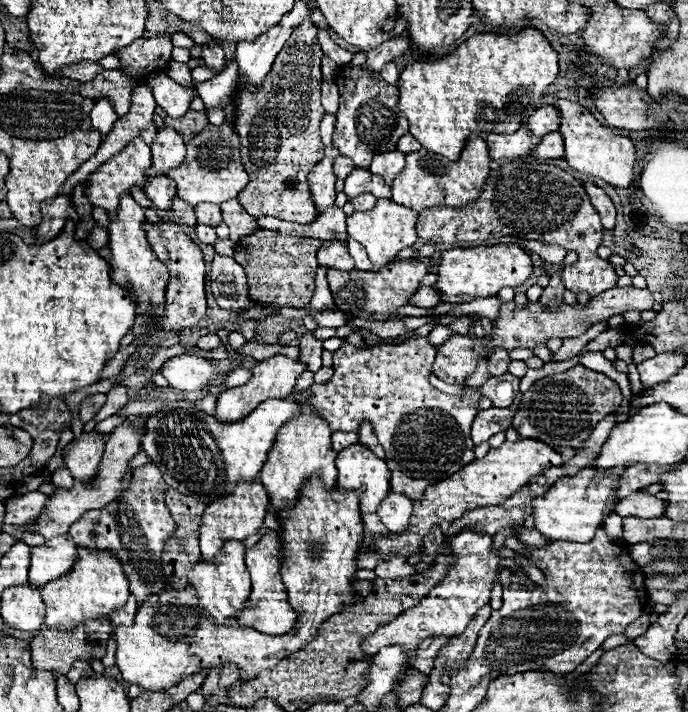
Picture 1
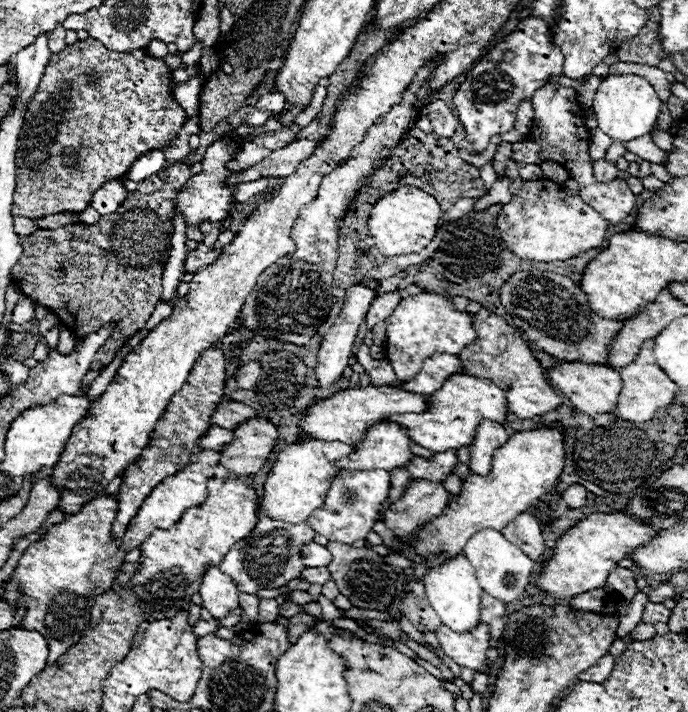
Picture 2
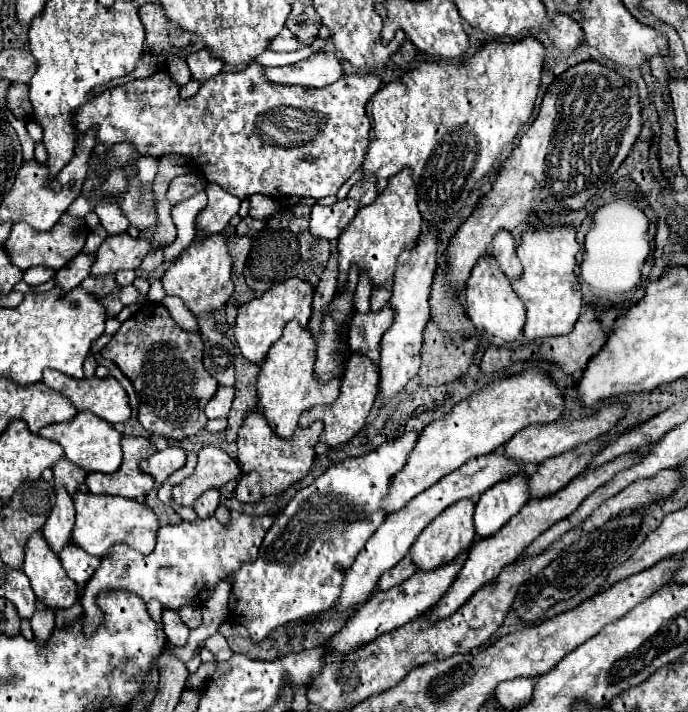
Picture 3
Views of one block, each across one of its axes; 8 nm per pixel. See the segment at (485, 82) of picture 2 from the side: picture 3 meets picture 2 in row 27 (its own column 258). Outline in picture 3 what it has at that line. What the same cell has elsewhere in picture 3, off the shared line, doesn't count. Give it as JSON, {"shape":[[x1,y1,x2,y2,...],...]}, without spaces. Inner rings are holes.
{"shape":[[232,512,228,528,224,528,216,518,162,526,158,530,156,548,148,556,136,554,136,550,128,550,128,546,118,546,116,554,108,554,108,558,104,558,98,566,100,570,96,570,84,586,80,596,80,604,84,608,82,634,90,638,104,620,104,612,96,604,102,592,128,590,144,602,158,600,168,610,178,610,184,604,204,606,218,580,228,578,240,570,244,562,252,562,256,558,262,538,272,522,274,516,246,516]]}

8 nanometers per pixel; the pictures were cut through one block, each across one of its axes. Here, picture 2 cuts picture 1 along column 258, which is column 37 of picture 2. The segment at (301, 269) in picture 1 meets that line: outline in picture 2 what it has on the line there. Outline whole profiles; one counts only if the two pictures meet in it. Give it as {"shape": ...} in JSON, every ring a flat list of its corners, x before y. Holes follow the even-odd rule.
{"shape":[[176,162,174,166,164,168,158,176,150,176,148,180,140,182,138,190,128,192,122,206,112,216,102,216,98,224,70,224,56,230,36,230,28,236,20,236,24,252,22,258,18,258,18,264,14,264,10,270,10,278,26,298,38,306,50,308,60,320,64,320,68,330,80,338,96,332,102,324,116,320,116,328,112,330,106,344,98,350,92,368,100,370,108,366,122,344,140,328,144,328,146,320,154,312,162,294,162,266,168,260,170,236,174,232,174,226,168,222,174,218,172,214,176,194,182,190,188,178,192,178,190,166]]}

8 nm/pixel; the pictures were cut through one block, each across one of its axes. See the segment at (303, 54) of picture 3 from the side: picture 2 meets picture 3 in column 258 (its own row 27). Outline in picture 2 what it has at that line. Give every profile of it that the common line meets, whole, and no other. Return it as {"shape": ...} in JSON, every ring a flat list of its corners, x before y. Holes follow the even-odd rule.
{"shape":[[60,24,54,32,48,32,48,34,46,34,46,36,48,36,48,48,50,48,52,52,60,52,60,50,66,46,64,34,66,34,66,28,62,28,62,24]]}

